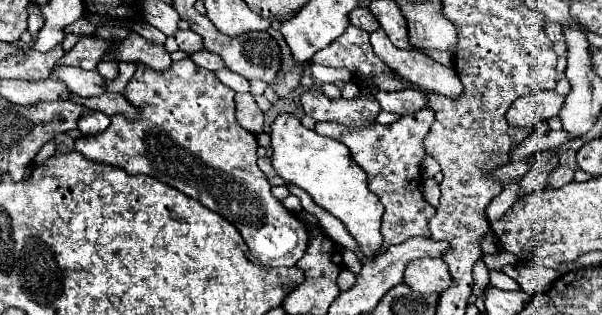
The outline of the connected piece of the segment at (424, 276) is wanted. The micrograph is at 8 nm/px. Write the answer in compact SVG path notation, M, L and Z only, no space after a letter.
M420 258L407 264L403 284L421 294L441 294L451 286L451 274L442 258Z

